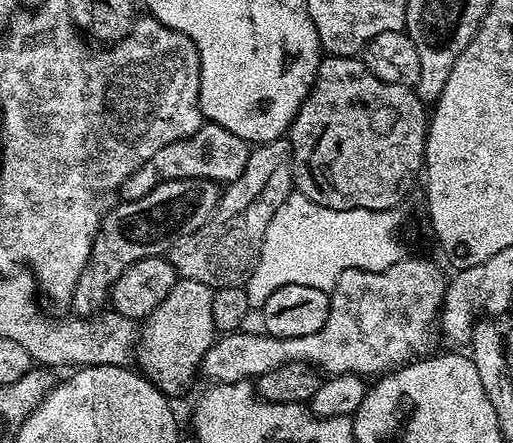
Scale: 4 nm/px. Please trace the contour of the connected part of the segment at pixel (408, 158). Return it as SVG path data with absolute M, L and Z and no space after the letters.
M336 56L322 57L319 68L317 69L317 78L313 81L313 88L305 97L301 108L293 125L289 128L287 135L293 144L293 185L296 193L306 194L312 202L318 202L320 206L326 206L332 210L392 210L400 207L401 201L409 194L409 189L413 186L413 181L418 181L419 175L423 170L425 161L425 136L427 133L427 106L417 99L416 89L408 86L401 86L398 82L384 82L379 80L365 66L360 57L338 58Z

